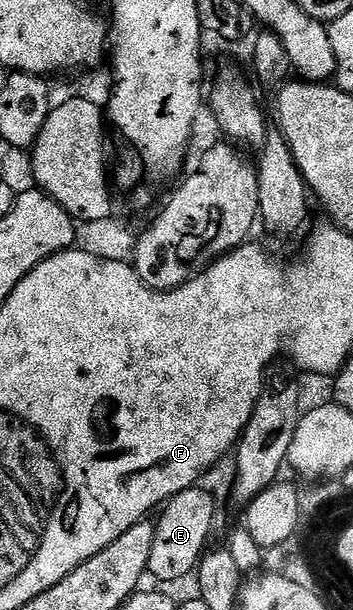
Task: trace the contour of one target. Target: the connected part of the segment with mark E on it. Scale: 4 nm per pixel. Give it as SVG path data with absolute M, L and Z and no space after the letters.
M196 485L168 499L154 520L153 553L147 566L150 578L160 579L163 583L175 583L187 574L194 572L199 560L208 550L207 538L215 527L215 499L203 488Z

